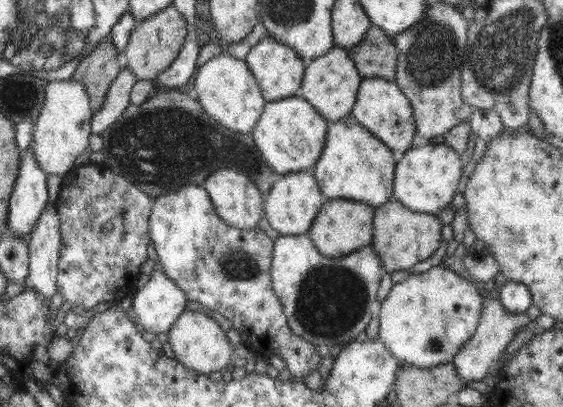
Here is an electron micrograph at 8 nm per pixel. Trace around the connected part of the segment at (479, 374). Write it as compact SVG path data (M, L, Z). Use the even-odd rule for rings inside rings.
M487 294L483 299L483 312L474 335L458 350L452 361L458 375L467 382L487 379L488 373L495 370L496 363L513 340L516 329L530 321L526 312L510 314L497 297Z

